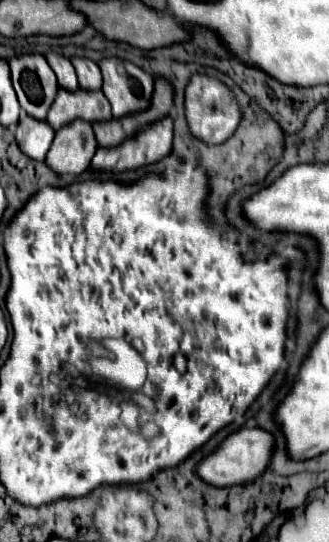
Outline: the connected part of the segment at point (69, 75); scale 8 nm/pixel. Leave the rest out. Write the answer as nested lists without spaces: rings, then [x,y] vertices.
[[[47,53],[47,61],[49,61],[49,67],[53,69],[53,73],[57,77],[57,85],[69,93],[77,91],[77,75],[73,71],[71,61],[57,55],[57,53]]]

